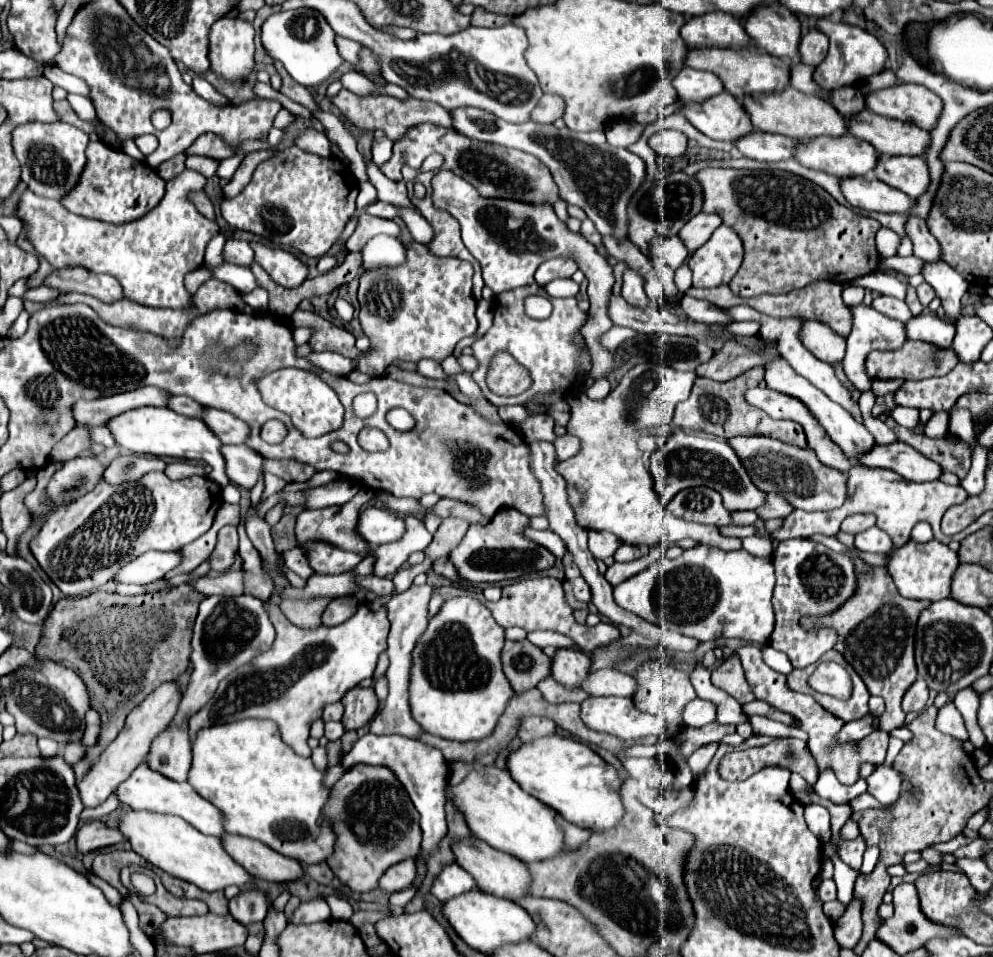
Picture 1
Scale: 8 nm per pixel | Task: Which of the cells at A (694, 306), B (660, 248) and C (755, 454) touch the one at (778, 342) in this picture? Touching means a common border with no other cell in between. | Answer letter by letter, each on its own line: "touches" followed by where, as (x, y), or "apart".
A: touches (728, 315)
B: apart
C: apart

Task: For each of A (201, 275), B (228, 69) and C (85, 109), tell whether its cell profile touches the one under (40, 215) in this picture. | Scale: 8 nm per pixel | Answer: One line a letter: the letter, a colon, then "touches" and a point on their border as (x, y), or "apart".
A: touches (185, 276)
B: apart
C: apart

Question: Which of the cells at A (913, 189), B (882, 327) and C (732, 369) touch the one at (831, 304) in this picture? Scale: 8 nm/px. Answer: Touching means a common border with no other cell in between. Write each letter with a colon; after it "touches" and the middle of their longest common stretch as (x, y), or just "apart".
A: apart
B: touches (851, 322)
C: apart

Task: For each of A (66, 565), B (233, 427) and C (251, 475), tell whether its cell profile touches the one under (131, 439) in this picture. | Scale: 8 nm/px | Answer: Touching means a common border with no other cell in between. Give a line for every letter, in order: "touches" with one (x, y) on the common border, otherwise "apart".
A: touches (213, 482)
B: touches (210, 430)
C: touches (224, 463)

